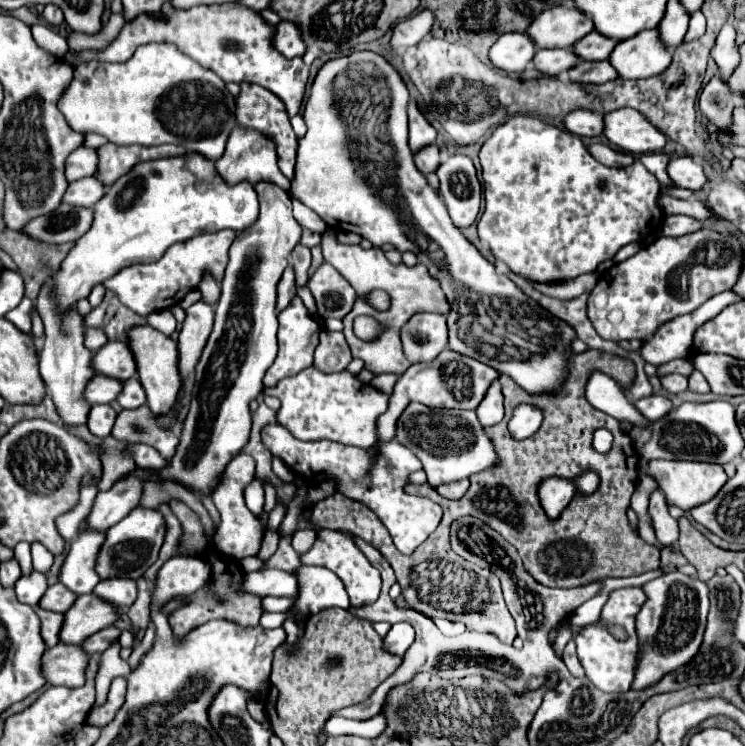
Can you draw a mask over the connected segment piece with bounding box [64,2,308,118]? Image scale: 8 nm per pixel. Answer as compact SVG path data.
M166 2L160 14L162 18L150 18L142 14L126 22L120 34L104 50L86 50L78 54L66 52L66 64L76 68L78 64L90 60L126 62L142 44L170 42L178 46L180 52L186 52L190 58L202 64L202 68L212 68L212 72L218 74L224 82L252 82L274 92L284 102L290 118L300 112L308 84L308 66L302 62L302 58L286 60L272 48L270 36L274 34L274 28L264 22L258 12L238 4L214 4L176 10L170 6L170 2Z

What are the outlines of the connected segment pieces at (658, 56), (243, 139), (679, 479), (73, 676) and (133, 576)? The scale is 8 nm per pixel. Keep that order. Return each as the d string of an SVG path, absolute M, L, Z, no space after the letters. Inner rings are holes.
M642 30L638 36L618 42L610 54L610 64L624 80L660 74L670 60L670 52L658 40L658 30Z
M234 128L230 138L228 138L228 144L226 144L226 152L220 160L214 162L218 174L222 176L222 180L226 184L238 184L238 182L250 182L250 184L256 184L260 180L268 180L268 182L274 182L278 184L282 190L286 190L290 194L290 180L278 170L278 164L276 164L276 150L274 150L274 144L262 136L260 132L254 132L254 130L246 130L246 128Z
M640 460L640 472L656 478L658 486L662 486L666 500L670 504L680 506L682 510L692 510L708 500L712 500L718 490L726 484L726 474L720 464L706 462L678 462L678 460Z
M56 644L54 648L46 648L42 656L42 676L46 676L46 684L50 686L66 686L66 688L78 688L84 686L84 670L88 664L88 654L80 646L68 646L68 644Z
M134 508L124 520L114 524L106 532L106 540L104 540L104 544L98 552L98 560L96 560L96 572L98 572L100 580L110 580L110 578L138 580L156 562L162 542L164 542L162 514L158 510Z

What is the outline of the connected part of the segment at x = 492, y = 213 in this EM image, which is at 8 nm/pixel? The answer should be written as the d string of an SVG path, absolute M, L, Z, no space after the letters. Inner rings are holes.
M512 116L508 122L500 124L492 136L482 144L482 150L480 150L480 166L482 166L482 180L484 180L484 202L486 202L486 208L484 208L484 214L478 222L478 234L480 234L480 240L484 240L492 254L504 262L512 272L520 274L520 276L526 276L528 280L534 280L534 282L554 282L554 280L566 280L566 278L576 278L580 274L586 274L586 272L594 272L598 268L598 264L602 264L604 260L612 258L618 248L630 244L630 242L640 242L644 240L656 226L658 222L662 220L662 210L660 210L660 204L658 204L658 198L660 198L660 184L658 180L654 180L654 176L650 176L650 172L646 172L646 168L636 160L632 166L628 168L608 168L600 162L596 162L590 152L586 150L584 142L578 138L578 136L572 136L570 132L566 130L558 130L534 116Z

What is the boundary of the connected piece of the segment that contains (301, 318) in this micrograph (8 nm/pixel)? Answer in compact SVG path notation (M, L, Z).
M294 296L294 300L288 304L288 308L278 314L278 322L280 322L280 328L278 328L278 356L276 356L274 364L268 368L268 372L264 376L264 386L274 386L278 380L294 376L294 374L310 368L312 366L312 354L314 354L314 348L318 346L318 336L322 332L320 324L308 314L304 302L298 296Z

